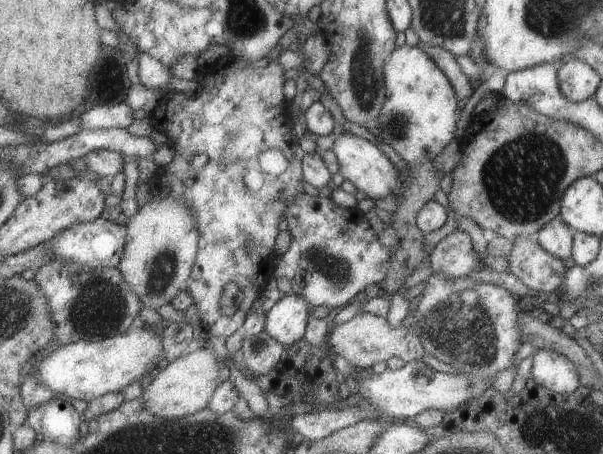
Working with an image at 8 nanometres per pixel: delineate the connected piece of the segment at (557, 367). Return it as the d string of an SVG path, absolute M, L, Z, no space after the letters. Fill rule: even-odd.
M537 348L533 360L532 376L549 392L572 393L581 386L579 371L566 356Z

